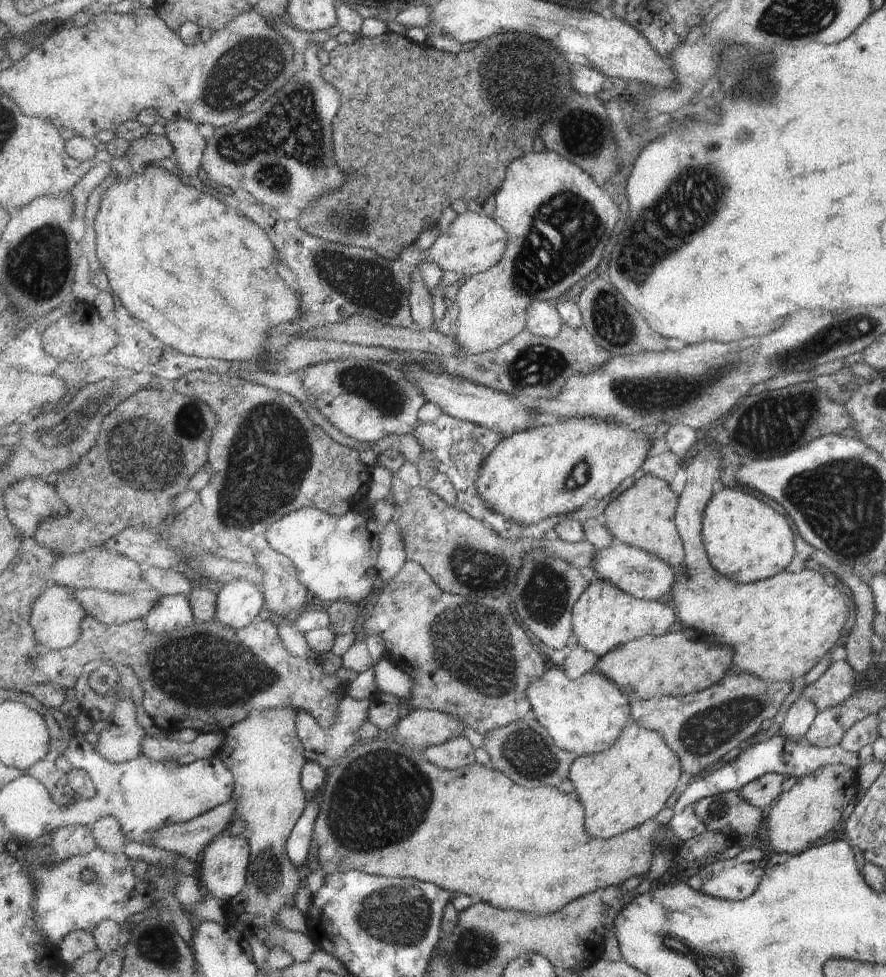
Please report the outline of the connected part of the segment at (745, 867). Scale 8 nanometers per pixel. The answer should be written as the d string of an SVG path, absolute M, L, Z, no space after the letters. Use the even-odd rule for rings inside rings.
M760 848L743 849L736 857L717 860L700 869L700 892L724 900L741 901L750 898L768 866L769 856Z

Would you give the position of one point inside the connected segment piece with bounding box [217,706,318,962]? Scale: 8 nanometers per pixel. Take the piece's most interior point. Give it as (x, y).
(265, 753)

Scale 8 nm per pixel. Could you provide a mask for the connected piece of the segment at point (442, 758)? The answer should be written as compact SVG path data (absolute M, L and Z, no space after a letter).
M464 735L446 744L426 748L424 756L442 768L454 770L478 764L478 752Z

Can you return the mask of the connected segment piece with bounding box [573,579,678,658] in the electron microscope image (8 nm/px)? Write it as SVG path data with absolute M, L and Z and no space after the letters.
M593 580L588 592L580 598L573 615L576 638L582 646L604 657L622 644L640 640L644 636L664 636L676 624L674 608L658 600L636 598L608 580Z

